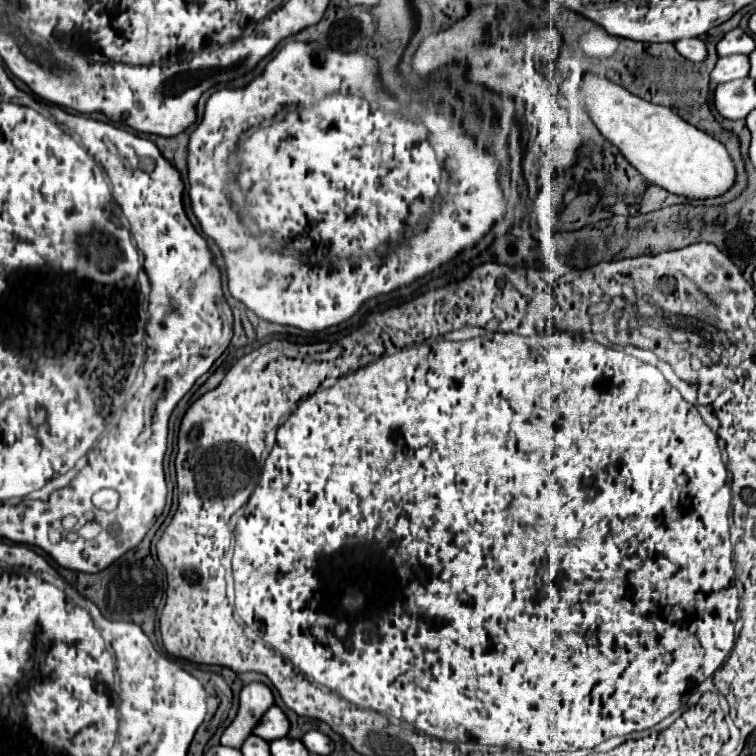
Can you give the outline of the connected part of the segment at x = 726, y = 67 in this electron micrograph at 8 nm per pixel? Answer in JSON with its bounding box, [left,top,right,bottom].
[710,56,748,84]

